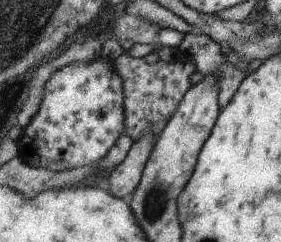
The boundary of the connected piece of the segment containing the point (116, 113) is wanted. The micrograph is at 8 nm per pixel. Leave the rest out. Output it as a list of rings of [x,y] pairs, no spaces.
[[[99,57],[99,60],[90,62],[88,65],[86,63],[72,63],[71,65],[65,66],[60,70],[56,71],[51,75],[51,77],[45,82],[43,86],[43,95],[41,102],[39,103],[38,111],[30,119],[29,124],[26,126],[20,137],[20,155],[18,157],[22,158],[28,165],[39,167],[39,168],[48,168],[49,170],[70,170],[72,168],[82,168],[83,166],[88,166],[90,164],[98,163],[102,158],[106,157],[106,154],[114,144],[118,141],[124,131],[125,131],[125,90],[123,89],[123,83],[120,79],[120,76],[113,69],[114,61],[111,60],[102,60]]]

